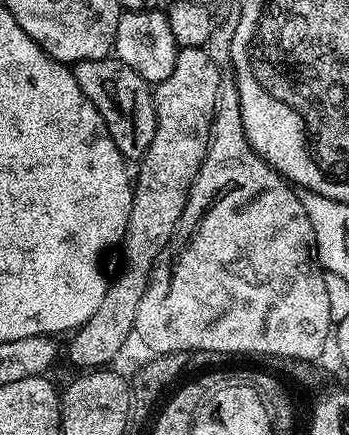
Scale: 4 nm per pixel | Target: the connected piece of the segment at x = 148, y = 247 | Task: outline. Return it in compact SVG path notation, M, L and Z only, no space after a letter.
M183 48L178 51L177 61L175 62L175 70L171 70L171 78L167 78L162 84L156 85L155 88L155 119L153 121L153 137L151 138L151 144L149 149L146 150L145 155L141 157L139 161L139 167L135 172L135 187L133 189L133 205L131 206L131 214L129 215L129 221L125 227L125 235L122 236L119 245L119 251L121 251L121 273L117 277L108 281L105 293L103 294L103 302L99 302L99 310L95 310L95 314L91 314L91 318L85 324L82 324L80 328L76 329L72 333L71 339L73 341L69 344L69 360L75 367L81 368L77 370L101 370L109 364L117 355L121 352L121 347L128 342L129 336L134 335L133 327L135 326L135 314L140 310L141 305L145 303L149 288L149 275L153 272L153 267L157 264L157 259L161 256L161 251L169 244L169 239L173 236L173 231L177 228L177 223L181 220L181 215L185 212L185 203L189 200L189 191L195 188L201 176L201 164L205 161L205 155L209 149L209 135L211 134L211 126L213 125L213 115L215 114L215 94L219 94L219 70L215 66L215 62L211 62L209 53L204 48Z

